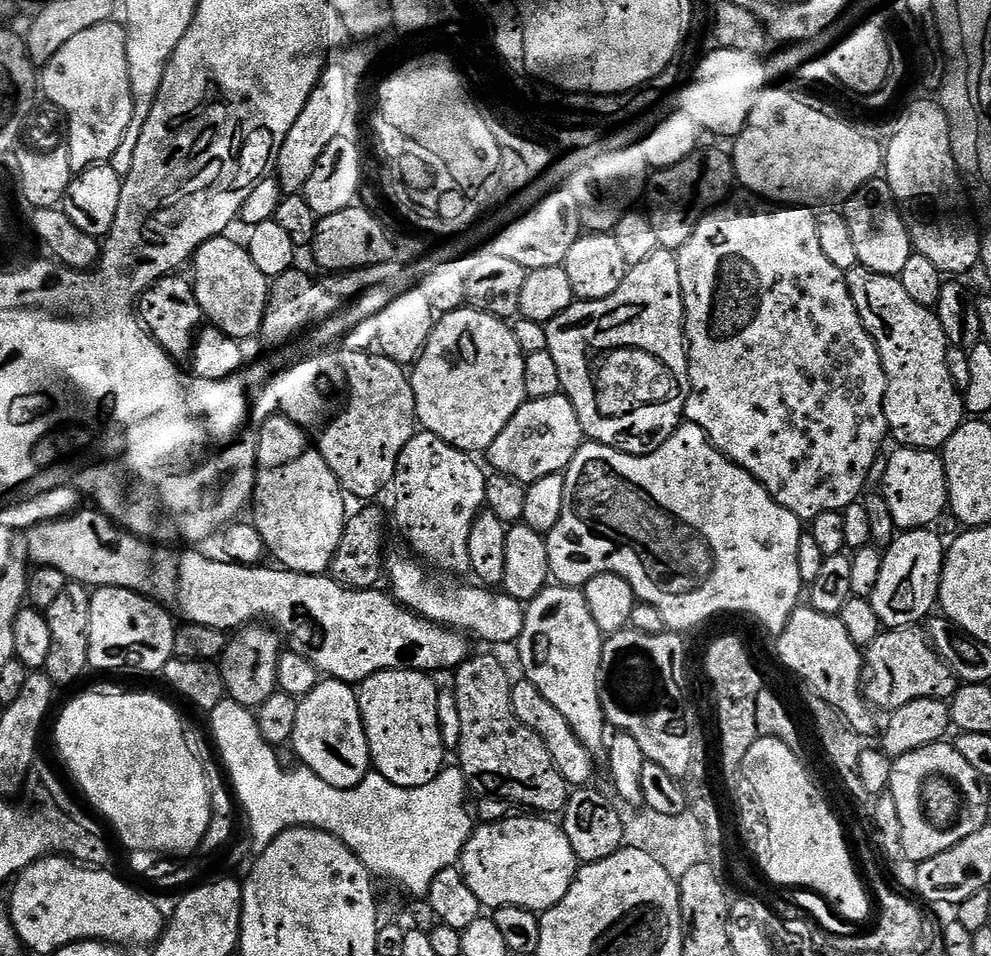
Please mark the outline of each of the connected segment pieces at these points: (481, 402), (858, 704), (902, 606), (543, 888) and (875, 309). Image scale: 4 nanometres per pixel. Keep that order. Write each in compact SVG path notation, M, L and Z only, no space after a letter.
M500 322L491 326L493 328L468 328L465 332L460 328L448 328L445 332L437 331L428 341L422 359L415 365L416 373L411 373L410 376L419 427L423 431L425 428L430 435L437 436L441 440L441 445L449 444L444 446L460 454L487 453L497 438L521 415L520 407L525 407L526 404L526 353L520 346L517 333L508 329L511 327Z
M811 606L796 608L787 629L778 637L776 650L781 662L820 691L821 699L838 709L843 719L860 736L871 738L879 733L879 715L864 695L866 660L854 643L841 617L822 614Z
M908 530L903 534L897 535L892 547L884 556L884 565L882 566L882 574L880 575L879 586L876 588L874 597L874 607L880 616L881 625L888 630L908 630L913 626L920 626L924 619L931 614L932 611L937 611L938 601L940 599L940 583L944 579L944 561L946 559L946 544L943 544L938 537L935 536L935 531L932 530Z
M512 814L505 819L497 819L494 824L484 824L481 828L479 825L462 853L462 871L470 890L474 890L478 902L485 909L525 908L542 914L566 898L566 890L570 890L578 871L578 861L574 846L570 846L570 838L566 838L559 823L551 824L548 821L551 819L536 814L520 815L524 816Z
M873 272L859 275L851 277L848 289L886 370L888 385L884 395L884 413L888 431L894 440L896 436L897 445L905 448L943 449L949 438L965 422L966 413L961 389L956 389L956 384L952 381L952 372L948 369L950 349L937 313L931 308L918 306L918 302L913 302L910 294L906 294L905 288L902 287L900 279L895 276L879 276Z

